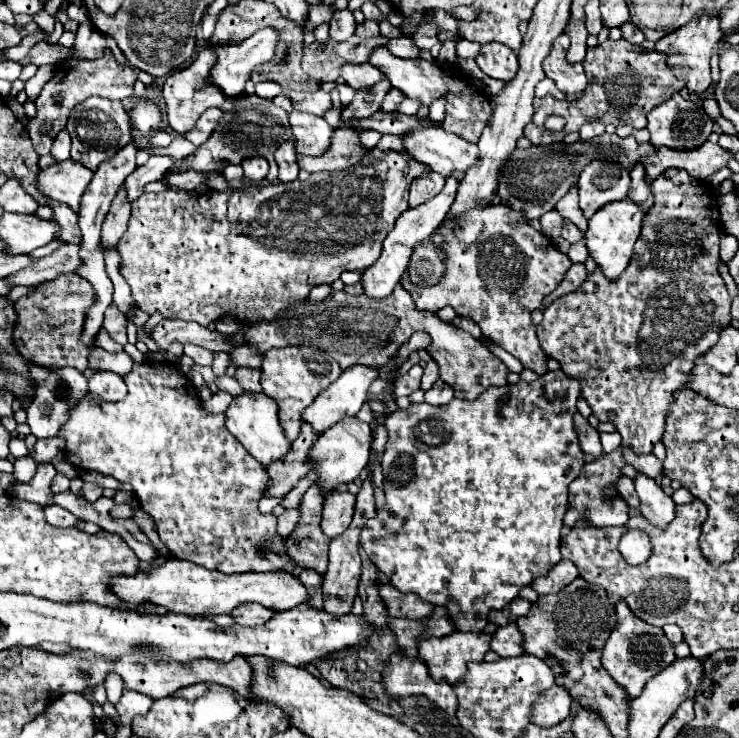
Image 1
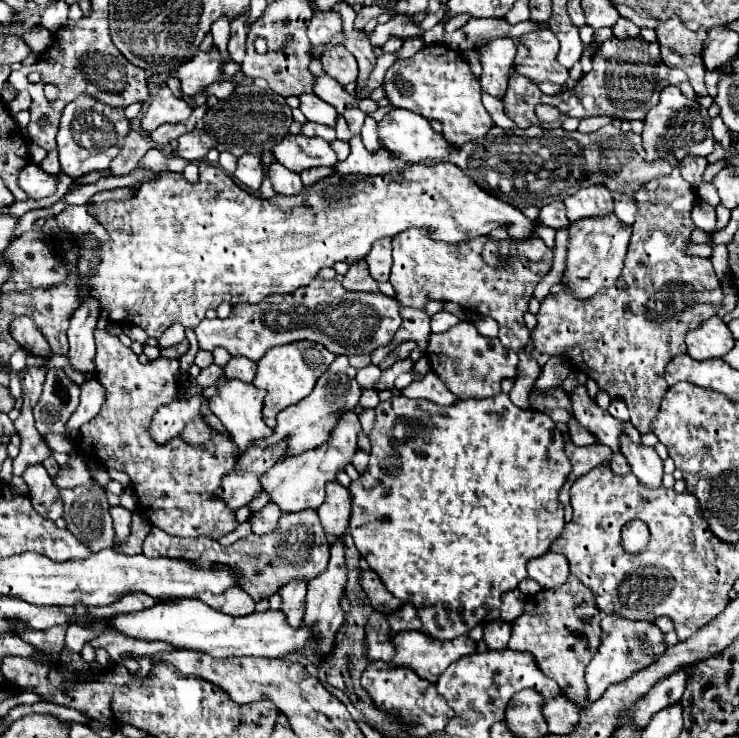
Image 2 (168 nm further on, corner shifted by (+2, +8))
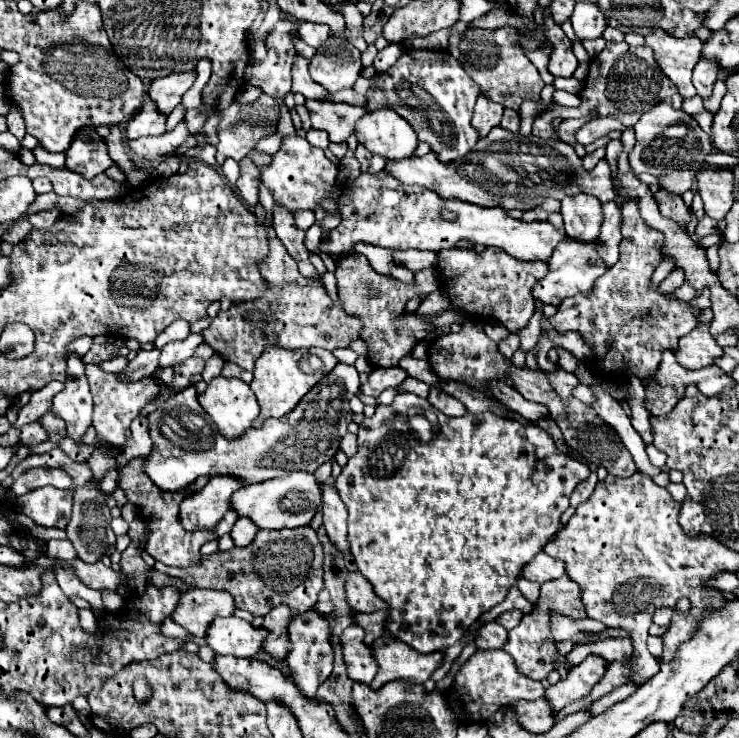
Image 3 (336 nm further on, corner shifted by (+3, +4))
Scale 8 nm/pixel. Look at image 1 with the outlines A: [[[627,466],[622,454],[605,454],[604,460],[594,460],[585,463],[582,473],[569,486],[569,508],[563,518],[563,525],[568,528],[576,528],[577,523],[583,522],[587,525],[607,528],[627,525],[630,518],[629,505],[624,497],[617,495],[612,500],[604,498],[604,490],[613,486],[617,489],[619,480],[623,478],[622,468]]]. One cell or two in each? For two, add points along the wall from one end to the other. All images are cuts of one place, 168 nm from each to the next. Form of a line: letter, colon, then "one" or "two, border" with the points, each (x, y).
A: one

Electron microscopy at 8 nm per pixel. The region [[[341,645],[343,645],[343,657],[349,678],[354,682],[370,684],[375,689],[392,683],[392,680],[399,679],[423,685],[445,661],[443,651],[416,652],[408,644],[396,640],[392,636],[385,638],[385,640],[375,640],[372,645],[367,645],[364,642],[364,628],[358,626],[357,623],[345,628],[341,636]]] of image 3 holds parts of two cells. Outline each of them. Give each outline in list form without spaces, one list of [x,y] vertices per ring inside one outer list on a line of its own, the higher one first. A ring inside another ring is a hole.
[[[357,623],[345,628],[341,645],[349,678],[354,682],[370,684],[379,668],[371,645],[364,642],[364,628]]]
[[[392,636],[385,640],[375,640],[371,648],[379,668],[370,683],[370,686],[375,689],[399,679],[423,685],[445,661],[443,651],[416,652],[408,644]]]

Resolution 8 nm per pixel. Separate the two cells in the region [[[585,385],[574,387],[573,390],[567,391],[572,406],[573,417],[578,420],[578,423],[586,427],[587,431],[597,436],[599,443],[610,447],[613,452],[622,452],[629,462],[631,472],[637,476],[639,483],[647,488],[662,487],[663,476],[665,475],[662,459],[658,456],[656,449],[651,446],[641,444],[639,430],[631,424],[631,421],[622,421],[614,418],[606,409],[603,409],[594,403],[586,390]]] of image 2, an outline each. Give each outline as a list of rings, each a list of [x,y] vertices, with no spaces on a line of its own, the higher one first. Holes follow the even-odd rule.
[[[579,385],[567,391],[573,417],[578,423],[595,434],[599,443],[610,447],[613,452],[620,451],[622,434],[628,435],[632,442],[641,444],[639,430],[631,424],[631,421],[617,420],[606,409],[597,406],[586,389],[585,385]]]
[[[622,434],[620,452],[626,457],[631,472],[637,476],[643,487],[662,487],[665,472],[662,459],[655,448],[645,446],[645,444],[636,444],[628,435]]]

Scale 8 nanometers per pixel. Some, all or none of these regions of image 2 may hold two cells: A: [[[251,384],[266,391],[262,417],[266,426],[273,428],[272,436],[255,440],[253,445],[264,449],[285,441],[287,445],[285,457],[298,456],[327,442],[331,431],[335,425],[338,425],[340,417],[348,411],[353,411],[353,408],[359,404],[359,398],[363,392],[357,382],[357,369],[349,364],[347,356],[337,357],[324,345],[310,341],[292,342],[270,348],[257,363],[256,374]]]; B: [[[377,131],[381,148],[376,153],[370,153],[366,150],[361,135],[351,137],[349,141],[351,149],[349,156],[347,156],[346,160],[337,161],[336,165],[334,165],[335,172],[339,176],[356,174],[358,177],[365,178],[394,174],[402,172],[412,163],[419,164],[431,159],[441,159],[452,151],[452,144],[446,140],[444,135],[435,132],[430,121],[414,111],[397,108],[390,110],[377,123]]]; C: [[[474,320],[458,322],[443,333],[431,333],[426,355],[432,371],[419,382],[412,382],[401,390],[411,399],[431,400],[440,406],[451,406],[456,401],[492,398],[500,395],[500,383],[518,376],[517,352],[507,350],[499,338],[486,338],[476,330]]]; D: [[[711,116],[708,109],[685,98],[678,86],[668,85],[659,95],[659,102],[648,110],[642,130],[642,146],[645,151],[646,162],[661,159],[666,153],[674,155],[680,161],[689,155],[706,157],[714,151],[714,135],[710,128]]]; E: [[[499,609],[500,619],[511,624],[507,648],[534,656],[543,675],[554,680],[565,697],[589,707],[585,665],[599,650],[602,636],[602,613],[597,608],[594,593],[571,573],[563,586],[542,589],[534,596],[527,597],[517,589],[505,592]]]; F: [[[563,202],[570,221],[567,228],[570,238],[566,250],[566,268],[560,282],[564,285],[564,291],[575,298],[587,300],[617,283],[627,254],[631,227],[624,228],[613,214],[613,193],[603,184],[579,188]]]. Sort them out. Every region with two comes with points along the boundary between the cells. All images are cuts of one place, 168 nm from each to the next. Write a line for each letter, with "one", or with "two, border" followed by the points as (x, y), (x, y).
A: two, border (337, 357), (317, 378), (312, 391), (304, 398), (285, 407), (276, 416), (273, 429)
B: two, border (381, 147), (385, 147), (399, 158), (411, 163)
C: two, border (432, 370), (445, 385), (458, 400)
D: one
E: two, border (527, 597), (524, 601), (522, 613), (511, 625)
F: two, border (612, 213), (603, 216), (582, 217), (570, 223)

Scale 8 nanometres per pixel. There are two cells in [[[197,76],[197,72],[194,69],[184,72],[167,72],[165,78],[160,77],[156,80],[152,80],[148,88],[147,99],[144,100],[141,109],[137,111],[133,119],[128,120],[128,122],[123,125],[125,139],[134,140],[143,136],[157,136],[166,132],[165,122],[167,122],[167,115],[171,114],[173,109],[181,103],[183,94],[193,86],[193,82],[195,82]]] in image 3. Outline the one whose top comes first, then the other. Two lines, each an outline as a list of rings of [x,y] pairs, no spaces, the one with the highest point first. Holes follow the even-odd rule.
[[[194,70],[184,72],[167,72],[165,78],[160,77],[150,82],[147,98],[157,104],[157,109],[165,115],[171,114],[173,109],[181,103],[181,98],[197,78],[197,72]]]
[[[147,98],[133,119],[123,125],[125,139],[134,140],[143,136],[157,136],[166,132],[167,115],[157,109],[157,104]]]

